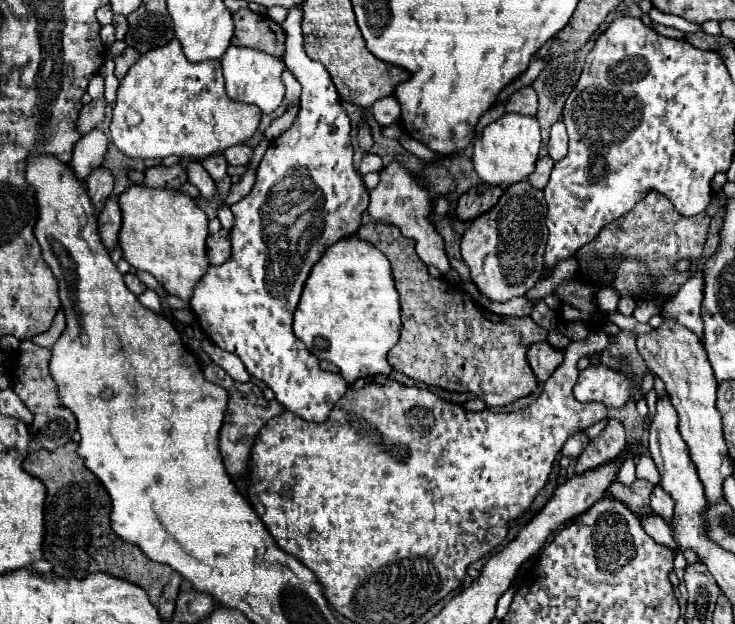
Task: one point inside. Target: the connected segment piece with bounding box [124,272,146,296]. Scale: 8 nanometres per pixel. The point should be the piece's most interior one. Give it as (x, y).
(134, 285)

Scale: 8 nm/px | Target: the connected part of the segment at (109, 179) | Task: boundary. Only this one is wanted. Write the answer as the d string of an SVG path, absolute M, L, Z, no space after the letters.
M98 166L90 172L86 182L88 182L88 192L90 192L90 198L94 202L94 208L100 212L100 208L104 206L104 200L112 194L114 172L106 166Z

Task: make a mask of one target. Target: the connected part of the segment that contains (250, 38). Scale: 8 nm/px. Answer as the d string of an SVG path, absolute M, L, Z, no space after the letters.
M240 8L232 14L234 18L234 46L248 46L266 52L274 58L282 58L284 52L284 30L280 24L264 14L256 14L250 8Z

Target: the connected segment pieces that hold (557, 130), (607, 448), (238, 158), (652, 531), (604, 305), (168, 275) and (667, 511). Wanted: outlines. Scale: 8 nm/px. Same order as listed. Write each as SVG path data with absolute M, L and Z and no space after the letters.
M556 122L550 130L550 142L548 142L548 154L552 160L562 160L568 152L568 134L564 122Z
M609 419L608 426L600 436L588 442L582 456L576 460L576 474L582 474L590 468L596 468L608 460L614 460L620 456L622 448L626 446L624 426L617 419Z
M246 144L234 146L228 152L224 152L228 164L232 164L232 166L246 166L246 164L250 164L252 154L254 154L254 148L252 146L246 146Z
M642 516L642 528L644 528L658 544L664 544L664 546L676 550L676 542L672 540L670 526L668 526L668 522L664 522L662 518L658 518L658 516Z
M611 286L602 287L596 296L599 309L606 315L610 315L617 310L618 301L621 297L620 293Z
M130 186L122 192L120 208L120 246L128 264L136 270L150 272L168 294L190 304L196 284L210 268L206 258L206 240L210 236L206 214L188 194L148 186Z
M660 486L654 488L654 492L652 492L652 496L650 496L650 506L652 506L654 512L656 512L658 516L662 516L664 520L670 520L670 518L672 518L674 502L672 502L672 498L670 498Z

